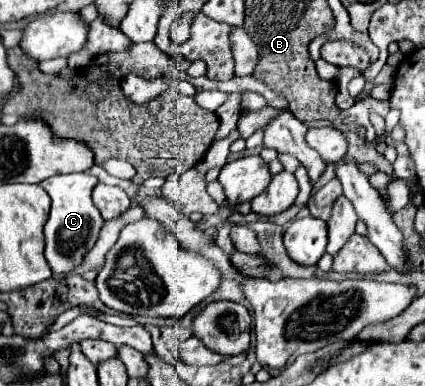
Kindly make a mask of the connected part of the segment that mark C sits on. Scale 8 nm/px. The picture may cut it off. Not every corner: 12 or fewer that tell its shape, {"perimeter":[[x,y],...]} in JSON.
{"perimeter":[[53,175],[45,259],[73,271],[95,245],[103,219],[91,201],[97,177]]}

